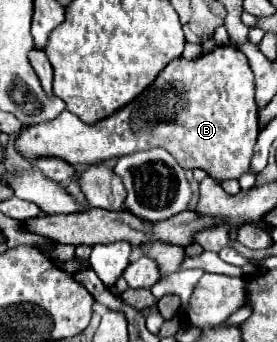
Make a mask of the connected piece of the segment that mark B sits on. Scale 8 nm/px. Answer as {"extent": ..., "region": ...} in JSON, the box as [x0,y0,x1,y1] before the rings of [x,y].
{"extent":[16,47,258,181],"region":[[[216,47],[196,61],[180,57],[168,63],[152,87],[120,113],[96,125],[86,125],[70,111],[64,111],[48,123],[20,129],[16,151],[30,163],[40,157],[56,157],[78,167],[162,147],[180,167],[204,169],[210,177],[224,181],[238,179],[250,167],[258,133],[254,73],[248,59],[234,47]]]}

